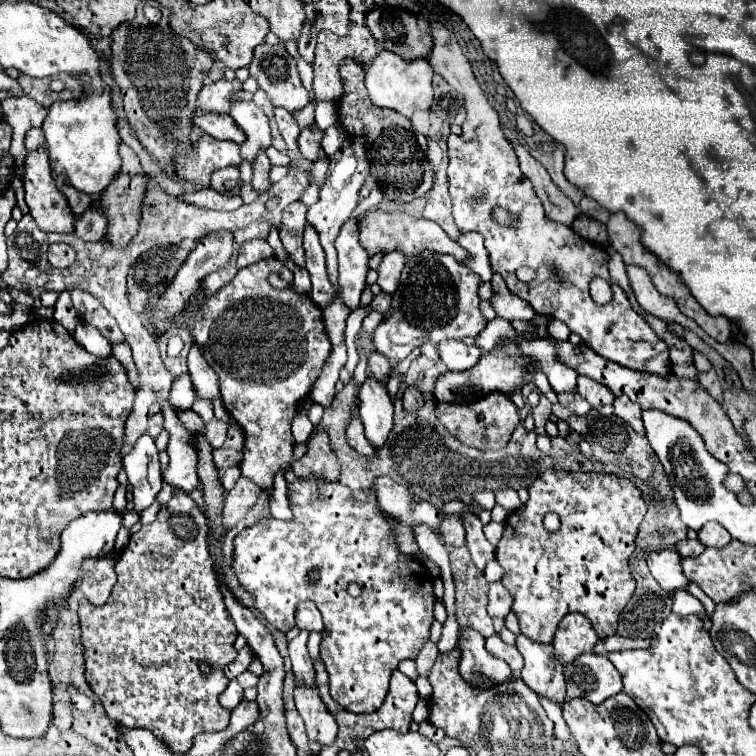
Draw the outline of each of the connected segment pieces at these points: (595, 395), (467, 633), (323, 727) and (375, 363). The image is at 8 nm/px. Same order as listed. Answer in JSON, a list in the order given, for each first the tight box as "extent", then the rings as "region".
[{"extent":[577,376,615,408],"region":[[[579,376],[579,384],[577,384],[577,392],[593,406],[593,408],[599,408],[603,404],[613,404],[615,396],[613,392],[609,392],[609,388],[605,388],[603,384],[595,382],[595,380],[589,380],[585,376]]]},{"extent":[459,630,511,688],"region":[[[463,630],[459,638],[461,648],[461,676],[473,686],[489,688],[511,678],[511,670],[505,660],[491,656],[485,650],[485,638],[475,630]]]},{"extent":[295,684,337,744],"region":[[[297,684],[295,704],[297,704],[301,718],[305,720],[309,742],[333,744],[337,736],[337,722],[333,720],[333,714],[329,714],[327,706],[323,704],[317,684],[313,686]]]},{"extent":[369,352,393,382],"region":[[[371,352],[371,356],[369,356],[369,374],[379,382],[387,382],[389,376],[393,374],[393,366],[385,356],[379,356],[379,352]]]}]

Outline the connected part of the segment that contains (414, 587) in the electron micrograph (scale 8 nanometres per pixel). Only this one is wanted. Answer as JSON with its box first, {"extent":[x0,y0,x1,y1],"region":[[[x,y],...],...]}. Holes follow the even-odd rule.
{"extent":[233,476,435,712],"region":[[[309,476],[289,484],[289,502],[295,514],[291,522],[263,518],[237,536],[233,570],[239,576],[239,582],[255,596],[255,608],[281,632],[295,626],[295,608],[299,602],[315,602],[323,614],[327,632],[321,658],[329,672],[331,696],[349,712],[375,712],[387,696],[393,670],[397,670],[401,660],[415,660],[421,646],[429,640],[429,626],[435,620],[433,578],[419,560],[399,552],[389,522],[379,514],[373,490],[351,490],[341,482]],[[311,570],[319,570],[317,580],[311,578]],[[351,582],[357,582],[363,588],[359,598],[349,596],[347,586]]]}

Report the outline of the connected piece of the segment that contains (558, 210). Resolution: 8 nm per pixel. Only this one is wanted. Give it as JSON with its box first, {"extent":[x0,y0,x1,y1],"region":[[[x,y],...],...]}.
{"extent":[515,144,579,226],"region":[[[515,144],[515,150],[519,156],[521,172],[531,180],[537,196],[545,206],[545,214],[555,222],[571,226],[573,220],[579,216],[579,210],[575,208],[575,204],[553,184],[547,170],[525,150],[525,146]]]}

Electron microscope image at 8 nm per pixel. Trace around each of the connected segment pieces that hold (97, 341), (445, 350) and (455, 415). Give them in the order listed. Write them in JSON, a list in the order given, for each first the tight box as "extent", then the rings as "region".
[{"extent":[75,324,113,358],"region":[[[77,324],[75,328],[75,340],[91,354],[99,356],[99,358],[109,358],[113,352],[111,352],[111,342],[105,340],[105,336],[101,336],[93,326],[87,326],[87,324]]]},{"extent":[439,340,481,372],"region":[[[445,340],[445,342],[441,342],[439,344],[439,354],[441,354],[443,364],[451,372],[469,370],[481,358],[481,350],[477,346],[467,346],[461,340]]]},{"extent":[437,392,519,450],"region":[[[493,392],[491,396],[485,396],[473,404],[463,404],[463,406],[437,406],[437,416],[441,424],[465,446],[477,448],[477,450],[499,450],[505,448],[507,442],[511,440],[513,430],[519,424],[519,410],[517,406],[509,400],[509,396],[501,392]]]}]

